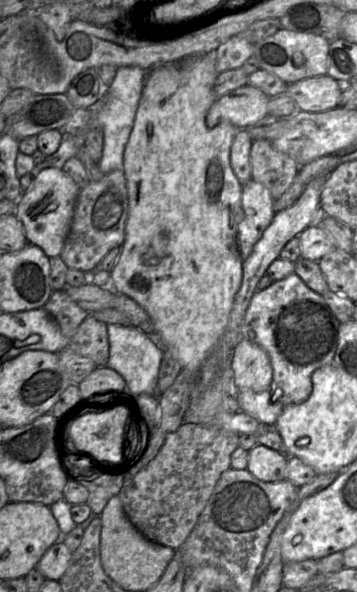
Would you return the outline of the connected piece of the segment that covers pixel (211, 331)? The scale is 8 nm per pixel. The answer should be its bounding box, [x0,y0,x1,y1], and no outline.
[109,52,261,434]

